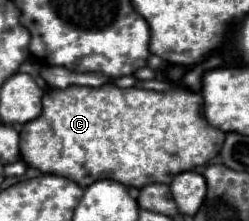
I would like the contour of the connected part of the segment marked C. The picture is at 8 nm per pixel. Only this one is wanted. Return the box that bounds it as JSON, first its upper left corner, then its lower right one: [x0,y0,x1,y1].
[20,82,226,188]

